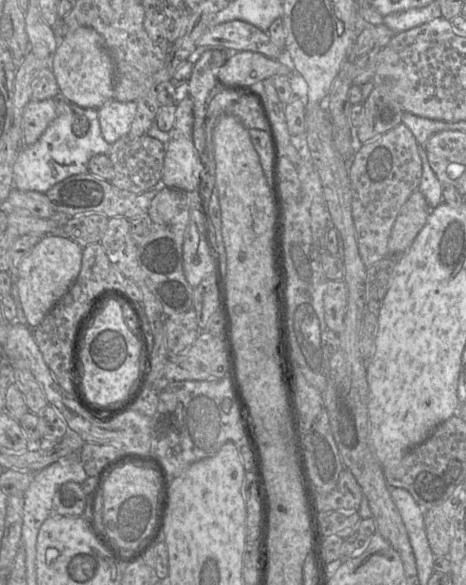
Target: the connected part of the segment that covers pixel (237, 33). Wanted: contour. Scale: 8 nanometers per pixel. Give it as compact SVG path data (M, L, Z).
M233 20L206 30L197 41L198 52L204 49L223 49L228 53L253 51L277 58L283 49L277 47L269 34L254 25Z

